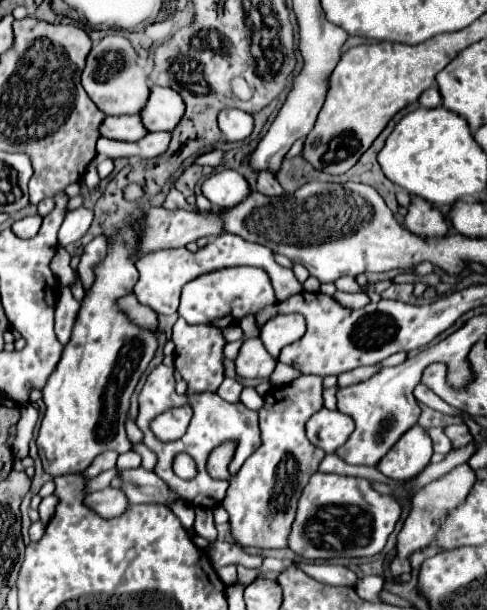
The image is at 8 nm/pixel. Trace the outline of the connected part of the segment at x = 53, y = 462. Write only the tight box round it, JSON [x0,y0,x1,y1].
[37,225,157,477]

